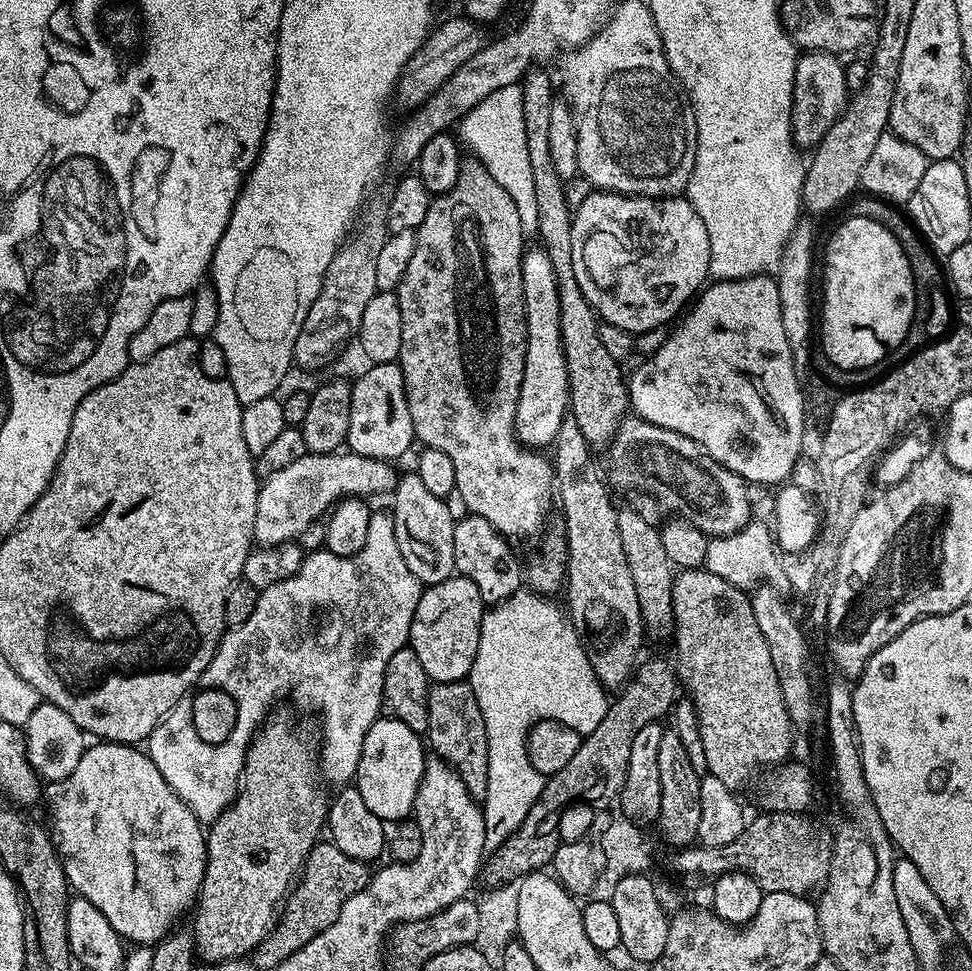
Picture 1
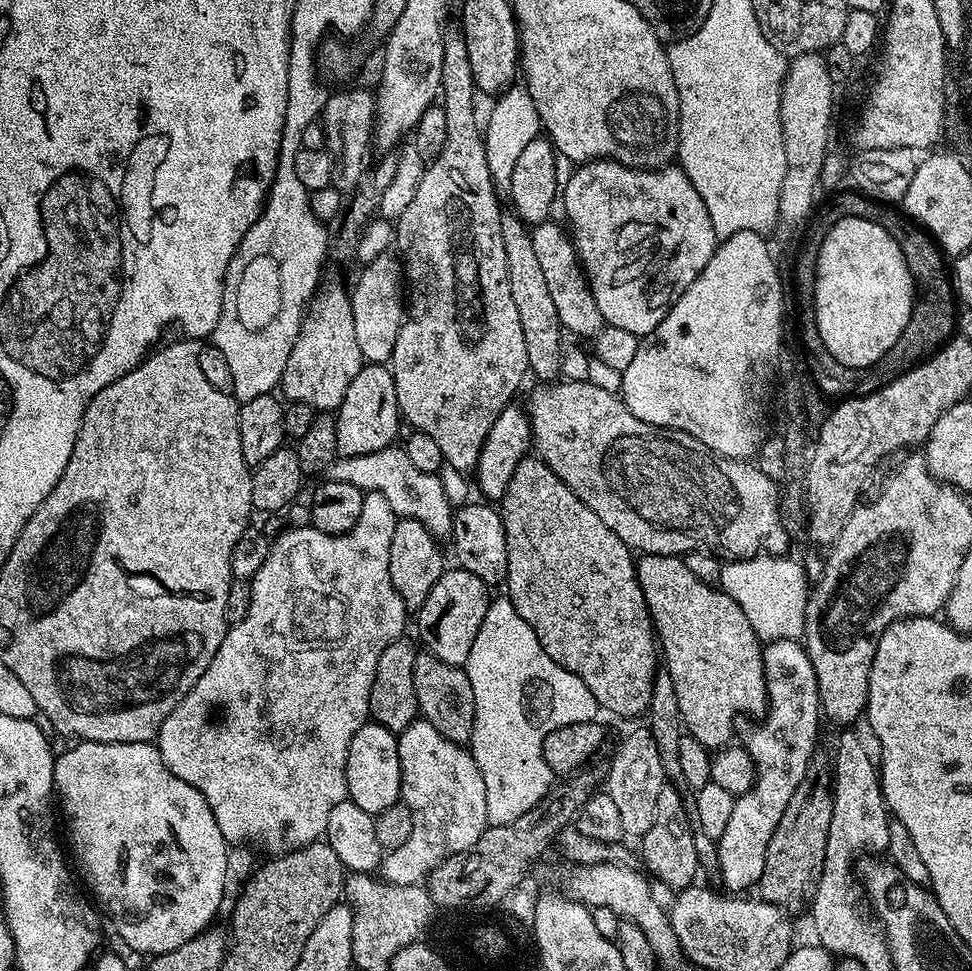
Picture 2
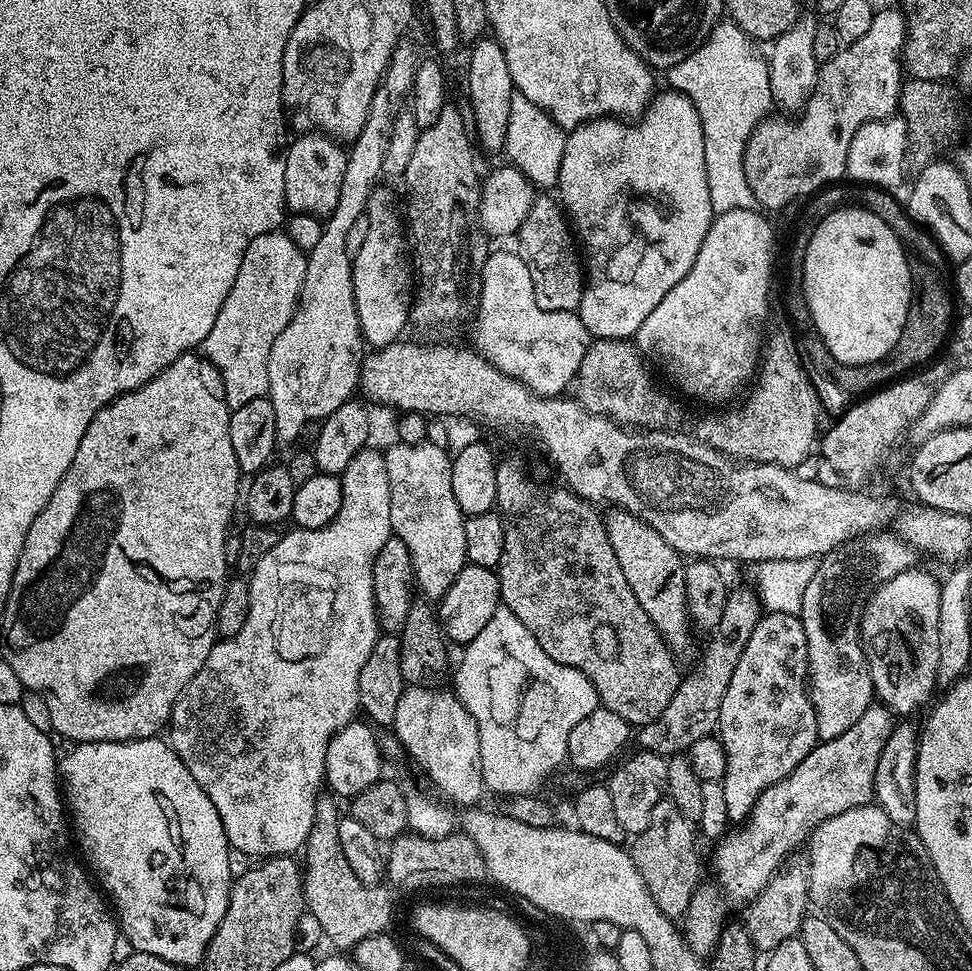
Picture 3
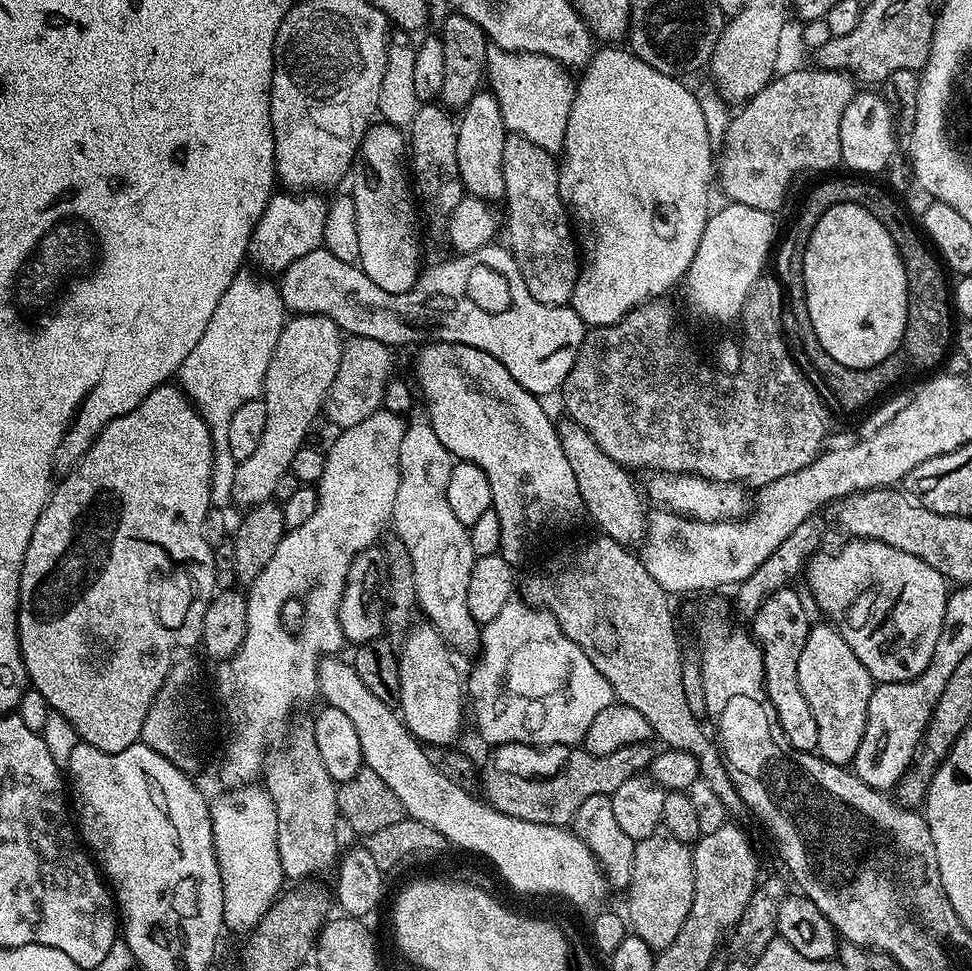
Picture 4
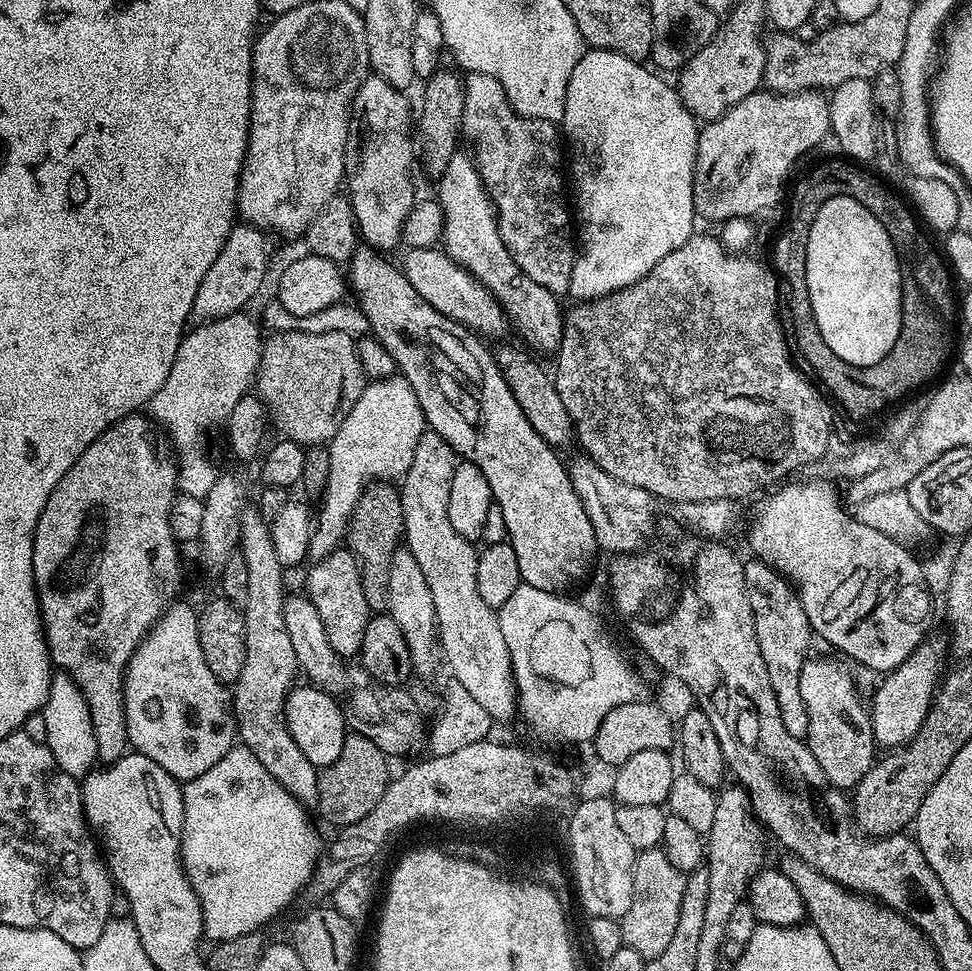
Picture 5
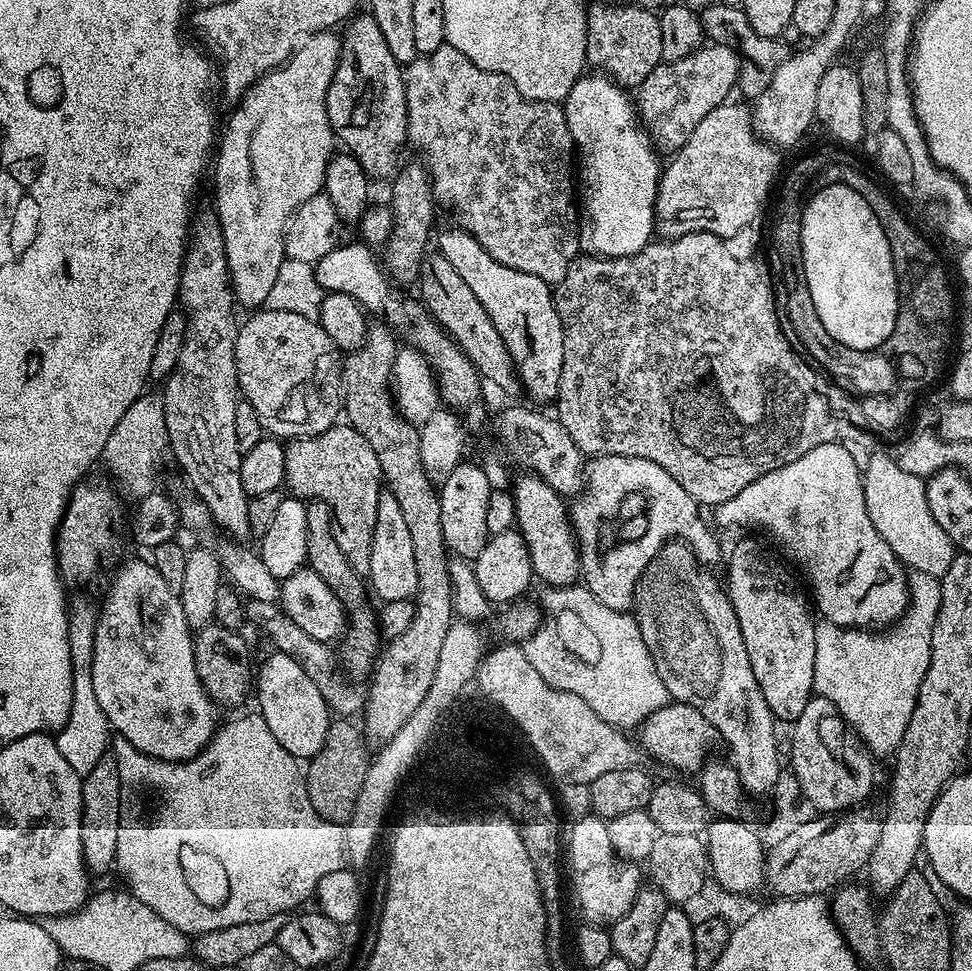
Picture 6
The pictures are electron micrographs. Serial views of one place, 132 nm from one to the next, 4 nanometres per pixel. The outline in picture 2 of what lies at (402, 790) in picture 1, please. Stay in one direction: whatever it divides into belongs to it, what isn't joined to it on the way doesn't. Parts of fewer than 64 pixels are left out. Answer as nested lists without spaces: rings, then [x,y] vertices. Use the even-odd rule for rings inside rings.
[[[369,722],[354,734],[350,750],[346,754],[346,790],[348,799],[371,816],[377,816],[386,806],[394,806],[400,800],[402,770],[398,762],[398,736],[386,726]]]

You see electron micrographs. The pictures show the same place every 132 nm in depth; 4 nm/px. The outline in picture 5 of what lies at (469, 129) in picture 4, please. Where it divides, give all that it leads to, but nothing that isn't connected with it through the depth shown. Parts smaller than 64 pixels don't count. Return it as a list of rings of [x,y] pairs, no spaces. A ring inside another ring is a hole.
[[[457,150],[450,162],[446,162],[446,170],[438,177],[437,184],[440,185],[434,196],[440,201],[444,215],[443,252],[458,266],[466,269],[498,301],[509,325],[514,332],[516,328],[517,334],[525,340],[523,343],[533,353],[555,353],[560,347],[564,329],[561,301],[553,292],[546,290],[546,286],[538,286],[538,282],[534,282],[534,278],[525,274],[518,262],[510,258],[510,250],[506,250],[506,242],[502,242],[496,221],[496,208],[478,174],[475,159],[467,151]]]

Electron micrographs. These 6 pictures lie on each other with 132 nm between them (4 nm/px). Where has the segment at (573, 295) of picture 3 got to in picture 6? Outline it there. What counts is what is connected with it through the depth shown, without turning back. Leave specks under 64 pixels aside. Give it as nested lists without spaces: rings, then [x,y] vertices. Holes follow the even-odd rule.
[[[445,42],[441,48],[434,50],[428,56],[417,55],[416,59],[411,60],[403,69],[404,73],[404,90],[406,92],[406,118],[408,119],[408,139],[409,145],[413,144],[418,151],[421,152],[422,163],[428,169],[428,177],[432,179],[432,199],[436,201],[441,209],[452,208],[452,212],[456,215],[455,223],[461,228],[465,228],[472,237],[480,243],[482,250],[486,250],[486,254],[490,254],[490,258],[494,258],[498,262],[502,262],[502,266],[510,266],[514,270],[522,270],[522,274],[534,274],[534,278],[542,278],[542,282],[546,282],[550,286],[558,285],[562,282],[562,278],[566,278],[566,270],[570,270],[572,261],[576,259],[580,252],[580,225],[578,223],[578,196],[574,191],[574,145],[572,143],[572,135],[566,126],[566,118],[564,117],[563,107],[559,103],[551,104],[550,102],[530,101],[521,94],[518,86],[514,86],[514,82],[510,82],[508,76],[503,76],[497,72],[487,72],[478,66],[474,66],[474,62],[470,62],[470,58],[466,58],[466,54],[462,54],[462,50],[454,50],[454,46],[450,46]]]

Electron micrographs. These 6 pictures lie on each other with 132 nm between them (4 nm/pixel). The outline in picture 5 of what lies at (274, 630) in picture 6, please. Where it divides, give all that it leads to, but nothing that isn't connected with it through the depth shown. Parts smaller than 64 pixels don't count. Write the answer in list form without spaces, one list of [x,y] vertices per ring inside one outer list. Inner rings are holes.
[[[367,683],[354,689],[344,704],[349,729],[370,738],[387,756],[406,753],[422,732],[422,716],[415,698],[408,692],[409,689],[402,686]]]

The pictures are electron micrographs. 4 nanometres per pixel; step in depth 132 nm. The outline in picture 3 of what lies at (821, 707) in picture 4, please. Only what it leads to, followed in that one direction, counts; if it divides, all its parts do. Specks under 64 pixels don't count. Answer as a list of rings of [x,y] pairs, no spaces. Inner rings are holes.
[[[881,530],[848,540],[841,548],[834,549],[819,561],[817,573],[802,597],[799,617],[806,630],[808,647],[806,683],[816,715],[816,735],[821,741],[833,740],[838,738],[838,734],[846,734],[846,730],[850,730],[850,726],[854,726],[854,722],[858,722],[858,718],[862,718],[862,714],[866,714],[866,710],[874,703],[872,675],[868,669],[866,648],[860,639],[860,618],[873,594],[874,586],[885,584],[900,572],[909,571],[916,559],[917,553],[895,531]]]

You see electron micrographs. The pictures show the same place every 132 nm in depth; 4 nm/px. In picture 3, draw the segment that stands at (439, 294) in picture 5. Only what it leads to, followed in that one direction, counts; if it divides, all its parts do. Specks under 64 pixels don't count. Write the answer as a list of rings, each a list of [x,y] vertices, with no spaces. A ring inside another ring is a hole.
[[[489,251],[488,261],[484,263],[484,272],[480,276],[480,303],[476,306],[475,320],[476,325],[472,328],[473,342],[471,341],[475,351],[507,376],[521,380],[530,391],[537,392],[539,396],[559,396],[565,391],[567,384],[569,387],[575,381],[576,371],[582,366],[582,358],[590,343],[586,326],[576,312],[542,310],[542,306],[534,302],[534,282],[530,282],[530,270],[515,251]]]

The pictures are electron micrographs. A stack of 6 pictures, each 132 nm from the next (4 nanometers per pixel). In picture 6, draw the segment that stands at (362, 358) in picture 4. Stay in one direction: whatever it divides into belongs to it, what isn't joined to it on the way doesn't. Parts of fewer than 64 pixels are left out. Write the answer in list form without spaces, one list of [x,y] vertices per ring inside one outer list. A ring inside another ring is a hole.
[[[256,310],[236,329],[236,387],[258,414],[258,422],[272,438],[291,442],[302,436],[320,436],[337,423],[342,412],[342,353],[330,342],[319,322],[287,310]]]

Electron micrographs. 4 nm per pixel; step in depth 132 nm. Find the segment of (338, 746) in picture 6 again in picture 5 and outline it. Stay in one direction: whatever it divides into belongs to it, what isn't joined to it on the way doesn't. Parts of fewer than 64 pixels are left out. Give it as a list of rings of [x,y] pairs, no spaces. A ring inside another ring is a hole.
[[[355,731],[345,735],[342,754],[338,754],[332,765],[319,773],[315,807],[320,807],[321,814],[335,826],[353,824],[358,822],[358,818],[366,818],[366,814],[378,806],[378,798],[382,798],[388,788],[388,762],[389,757],[370,738]]]

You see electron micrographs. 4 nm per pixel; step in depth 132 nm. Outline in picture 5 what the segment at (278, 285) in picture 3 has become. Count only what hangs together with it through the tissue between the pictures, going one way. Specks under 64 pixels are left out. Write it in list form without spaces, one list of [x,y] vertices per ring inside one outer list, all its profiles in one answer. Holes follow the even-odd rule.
[[[241,310],[239,312],[234,312],[229,316],[223,316],[222,318],[218,318],[217,320],[211,321],[207,324],[196,324],[192,329],[185,331],[184,340],[178,346],[178,354],[174,354],[174,366],[170,366],[170,374],[166,374],[166,382],[162,382],[162,386],[158,386],[158,394],[154,394],[154,398],[148,401],[146,408],[150,413],[151,419],[153,421],[156,420],[161,424],[164,428],[169,428],[170,431],[176,435],[177,440],[184,444],[184,468],[182,464],[182,488],[185,493],[189,496],[196,497],[205,497],[210,494],[210,486],[214,486],[214,482],[216,481],[216,477],[218,475],[218,469],[216,469],[216,464],[214,461],[208,457],[208,444],[204,439],[208,436],[208,430],[210,428],[216,428],[225,423],[227,421],[228,415],[234,410],[234,406],[238,406],[238,402],[241,398],[246,395],[249,391],[250,385],[255,381],[258,375],[258,369],[260,366],[260,353],[262,351],[262,335],[260,336],[260,332],[262,333],[262,328],[259,323],[254,319],[251,320],[248,317],[249,313],[247,311]]]

